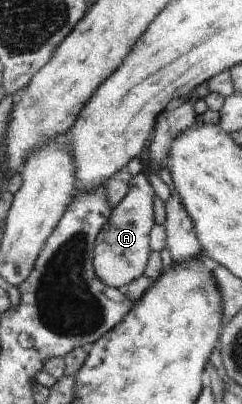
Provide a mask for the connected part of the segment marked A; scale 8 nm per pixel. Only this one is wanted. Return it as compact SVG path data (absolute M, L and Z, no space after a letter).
M144 172L132 179L130 190L124 200L116 206L108 224L100 232L95 246L95 271L108 286L120 289L138 280L148 266L152 254L151 230L155 227L154 200L156 191Z

